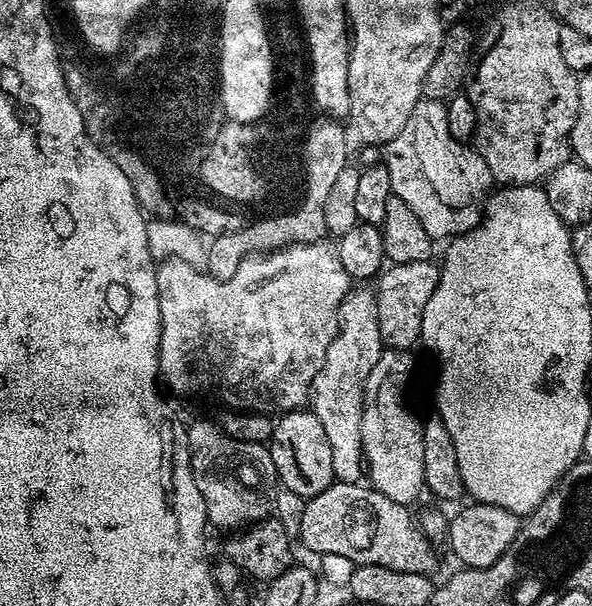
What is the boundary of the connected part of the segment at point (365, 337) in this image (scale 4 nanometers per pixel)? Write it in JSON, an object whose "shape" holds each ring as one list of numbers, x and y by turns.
{"shape":[[369,285,354,286,341,303,338,322,337,336,331,341,327,357,313,378,308,406,315,417,319,417,327,433,327,441,331,441,334,480,356,483,363,475,362,427,367,416,369,374,373,372,375,361,379,361,383,350,376,290]]}

